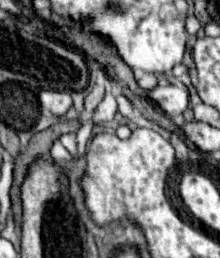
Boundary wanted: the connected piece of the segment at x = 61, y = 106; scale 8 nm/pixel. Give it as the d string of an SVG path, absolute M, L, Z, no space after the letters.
M44 90L40 92L40 104L48 108L54 116L64 116L72 108L72 96L68 92Z

